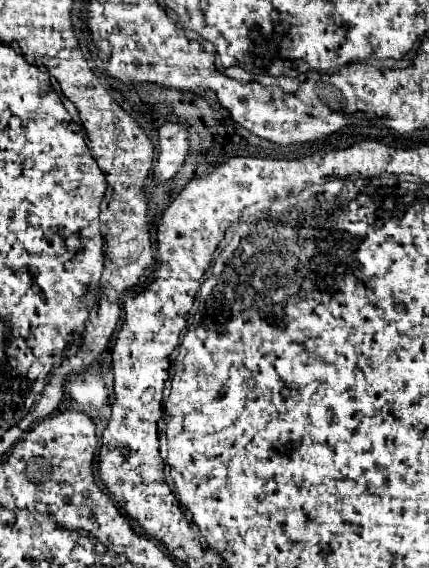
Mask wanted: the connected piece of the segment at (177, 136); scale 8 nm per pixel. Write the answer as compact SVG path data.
M167 123L159 129L159 155L153 167L153 179L165 183L175 177L175 173L185 163L189 151L187 131L177 123Z

